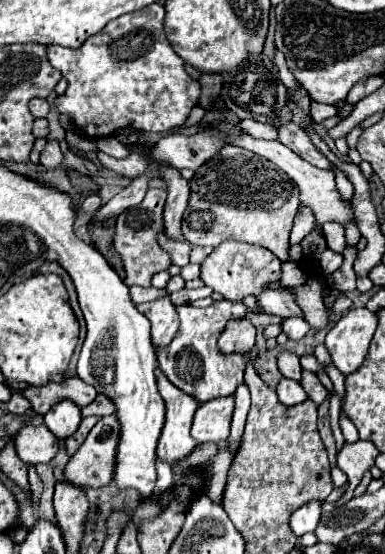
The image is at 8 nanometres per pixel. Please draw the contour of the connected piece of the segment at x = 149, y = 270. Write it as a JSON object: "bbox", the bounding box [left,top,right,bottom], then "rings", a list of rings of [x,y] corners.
{"bbox":[113,189,171,287],"rings":[[[149,189],[145,199],[123,211],[117,221],[115,221],[115,235],[113,235],[113,249],[121,255],[123,259],[123,269],[125,269],[125,283],[139,285],[139,287],[149,287],[151,277],[159,271],[167,271],[171,265],[169,255],[159,247],[157,243],[157,233],[163,231],[163,205],[167,199],[165,189]]]}

